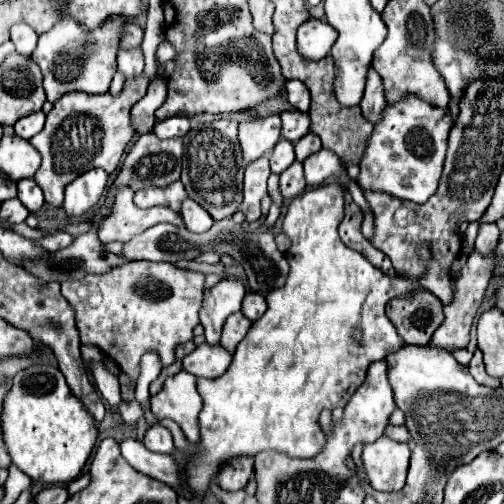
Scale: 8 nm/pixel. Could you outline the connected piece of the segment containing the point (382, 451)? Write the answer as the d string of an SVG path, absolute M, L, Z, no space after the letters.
M386 436L364 446L362 466L374 490L394 492L406 484L406 472L410 462L408 444L400 444Z

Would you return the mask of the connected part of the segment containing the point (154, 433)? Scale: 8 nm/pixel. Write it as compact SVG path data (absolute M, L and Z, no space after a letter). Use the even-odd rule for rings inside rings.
M154 424L152 428L148 428L146 436L144 436L144 446L152 452L158 454L172 454L174 452L174 442L172 442L172 434L168 428Z

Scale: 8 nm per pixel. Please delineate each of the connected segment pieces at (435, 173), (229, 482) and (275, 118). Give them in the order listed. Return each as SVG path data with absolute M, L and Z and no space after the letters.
M406 96L396 104L388 104L380 116L380 124L374 126L368 138L356 184L364 192L386 192L400 200L424 204L438 188L450 128L452 116L448 116L448 110L436 108L418 96Z
M236 456L234 460L230 462L224 462L218 470L218 484L222 490L240 490L248 484L250 476L252 476L252 470L254 470L254 458L250 456Z
M270 114L266 118L256 118L252 122L240 122L238 140L242 146L244 162L252 162L264 154L268 154L276 142L280 140L280 114Z

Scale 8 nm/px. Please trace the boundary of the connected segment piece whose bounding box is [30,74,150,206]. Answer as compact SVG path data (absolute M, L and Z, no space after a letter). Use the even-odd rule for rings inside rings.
M142 74L134 80L128 80L118 96L70 92L54 104L46 116L44 130L30 140L32 146L42 154L42 166L34 174L34 180L42 188L48 204L62 206L64 186L80 174L92 168L104 168L110 174L118 168L126 146L136 134L130 122L130 110L138 100L144 98L148 84L150 76Z

